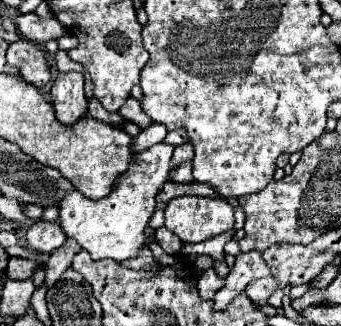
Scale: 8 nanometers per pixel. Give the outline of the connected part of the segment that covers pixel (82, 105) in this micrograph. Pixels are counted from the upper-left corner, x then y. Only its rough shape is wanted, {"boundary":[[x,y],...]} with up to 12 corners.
{"boundary":[[58,74],[50,90],[56,118],[72,126],[86,116],[84,76]]}

